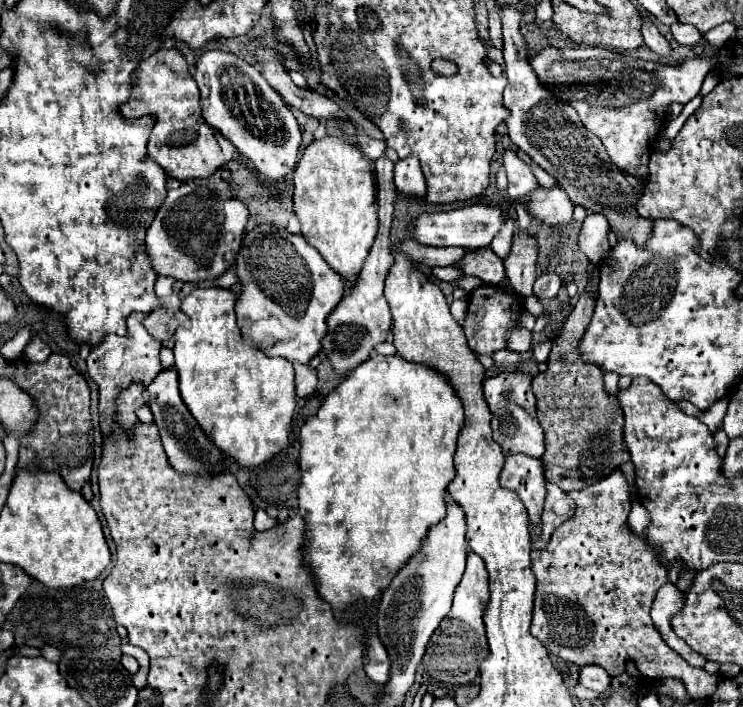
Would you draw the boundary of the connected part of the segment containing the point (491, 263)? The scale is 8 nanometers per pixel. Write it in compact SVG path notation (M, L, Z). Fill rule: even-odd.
M488 248L488 250L474 250L468 254L460 268L468 276L478 276L486 284L500 284L504 280L504 266L502 260Z

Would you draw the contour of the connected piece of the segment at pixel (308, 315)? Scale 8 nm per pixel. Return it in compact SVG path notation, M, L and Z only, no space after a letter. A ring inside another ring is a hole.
M260 226L246 232L242 240L242 248L236 258L236 276L240 282L240 294L236 298L236 316L244 342L256 346L266 356L282 356L290 362L308 364L320 350L320 340L326 332L326 316L344 296L346 284L342 282L342 278L302 236L284 234L280 230L264 230Z

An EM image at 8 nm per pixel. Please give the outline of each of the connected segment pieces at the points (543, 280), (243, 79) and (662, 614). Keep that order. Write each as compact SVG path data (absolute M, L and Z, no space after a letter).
M544 274L540 276L536 282L534 282L534 294L540 298L540 300L546 300L546 298L556 298L558 290L562 288L562 280L558 274Z
M210 50L198 58L194 80L200 88L204 120L218 128L236 146L236 150L256 166L254 170L260 176L280 180L296 168L296 154L302 140L300 126L280 94L256 68L240 60L236 54Z
M672 582L664 584L656 598L654 598L654 604L652 604L652 620L656 624L656 628L660 630L664 642L674 650L678 652L690 666L703 667L706 664L706 659L702 658L700 654L696 654L694 650L690 650L682 638L676 638L672 626L670 626L670 620L674 614L680 612L680 608L684 606L684 594L682 590L678 590Z

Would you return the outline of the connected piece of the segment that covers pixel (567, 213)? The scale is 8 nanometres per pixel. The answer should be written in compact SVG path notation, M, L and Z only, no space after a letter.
M540 188L526 198L530 214L546 224L568 224L572 220L574 204L560 188Z

